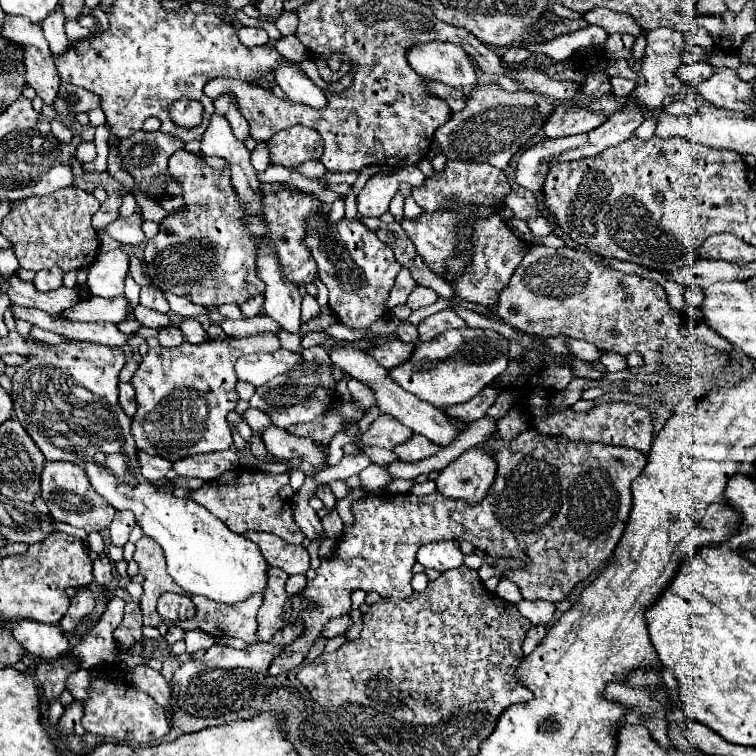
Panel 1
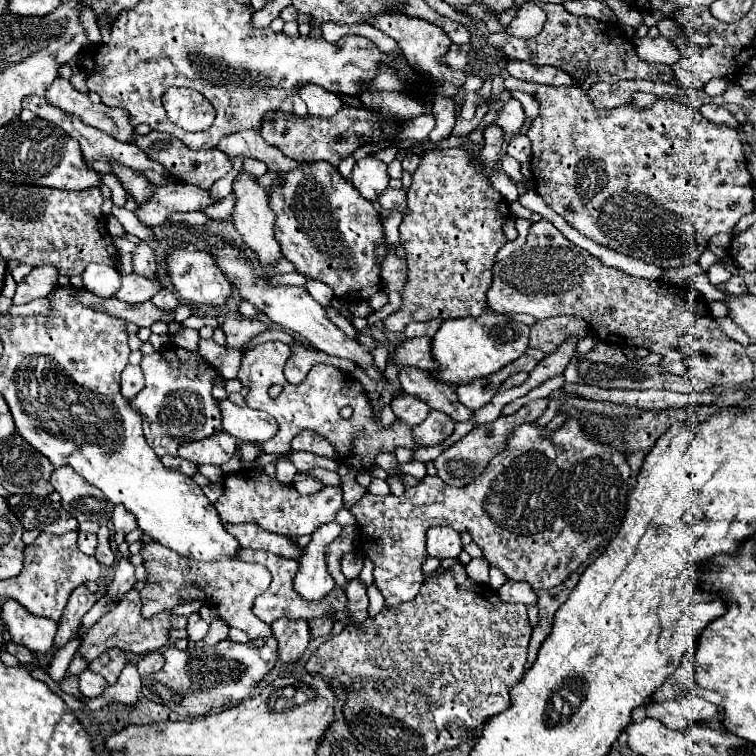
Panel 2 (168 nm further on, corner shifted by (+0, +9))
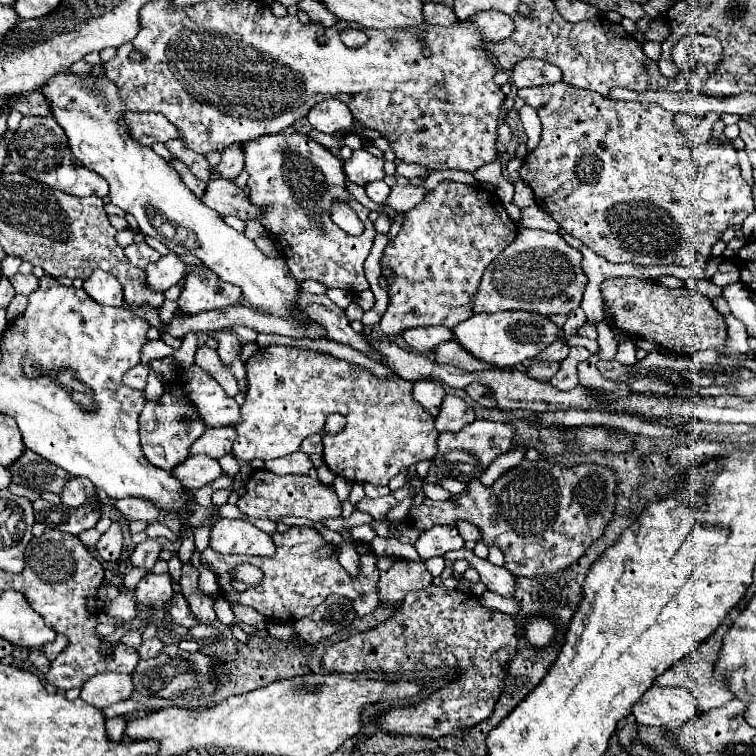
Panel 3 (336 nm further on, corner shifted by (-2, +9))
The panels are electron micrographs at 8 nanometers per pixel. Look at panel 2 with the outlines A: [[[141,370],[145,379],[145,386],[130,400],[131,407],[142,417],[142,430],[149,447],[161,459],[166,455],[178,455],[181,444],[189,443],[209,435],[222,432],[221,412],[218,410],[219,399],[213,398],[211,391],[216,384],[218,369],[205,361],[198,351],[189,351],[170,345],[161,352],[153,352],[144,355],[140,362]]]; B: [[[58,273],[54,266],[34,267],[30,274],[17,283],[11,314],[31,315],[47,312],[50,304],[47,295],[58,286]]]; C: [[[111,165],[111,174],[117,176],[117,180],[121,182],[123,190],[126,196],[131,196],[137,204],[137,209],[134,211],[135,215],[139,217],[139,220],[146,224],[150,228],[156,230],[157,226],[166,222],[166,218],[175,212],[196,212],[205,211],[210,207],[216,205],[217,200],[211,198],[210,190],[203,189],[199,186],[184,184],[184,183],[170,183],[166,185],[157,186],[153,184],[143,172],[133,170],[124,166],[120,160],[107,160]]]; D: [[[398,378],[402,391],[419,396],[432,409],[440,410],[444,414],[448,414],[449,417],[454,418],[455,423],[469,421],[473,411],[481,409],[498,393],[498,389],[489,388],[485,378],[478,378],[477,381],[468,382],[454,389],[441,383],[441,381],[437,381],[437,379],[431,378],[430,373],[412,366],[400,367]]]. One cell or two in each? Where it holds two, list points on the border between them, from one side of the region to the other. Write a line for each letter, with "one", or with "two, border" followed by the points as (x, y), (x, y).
A: one
B: two, border (45, 298), (35, 298), (23, 304), (13, 305)
C: two, border (158, 187), (155, 190), (155, 194), (138, 208)
D: two, border (455, 389), (454, 392), (457, 399), (472, 411)

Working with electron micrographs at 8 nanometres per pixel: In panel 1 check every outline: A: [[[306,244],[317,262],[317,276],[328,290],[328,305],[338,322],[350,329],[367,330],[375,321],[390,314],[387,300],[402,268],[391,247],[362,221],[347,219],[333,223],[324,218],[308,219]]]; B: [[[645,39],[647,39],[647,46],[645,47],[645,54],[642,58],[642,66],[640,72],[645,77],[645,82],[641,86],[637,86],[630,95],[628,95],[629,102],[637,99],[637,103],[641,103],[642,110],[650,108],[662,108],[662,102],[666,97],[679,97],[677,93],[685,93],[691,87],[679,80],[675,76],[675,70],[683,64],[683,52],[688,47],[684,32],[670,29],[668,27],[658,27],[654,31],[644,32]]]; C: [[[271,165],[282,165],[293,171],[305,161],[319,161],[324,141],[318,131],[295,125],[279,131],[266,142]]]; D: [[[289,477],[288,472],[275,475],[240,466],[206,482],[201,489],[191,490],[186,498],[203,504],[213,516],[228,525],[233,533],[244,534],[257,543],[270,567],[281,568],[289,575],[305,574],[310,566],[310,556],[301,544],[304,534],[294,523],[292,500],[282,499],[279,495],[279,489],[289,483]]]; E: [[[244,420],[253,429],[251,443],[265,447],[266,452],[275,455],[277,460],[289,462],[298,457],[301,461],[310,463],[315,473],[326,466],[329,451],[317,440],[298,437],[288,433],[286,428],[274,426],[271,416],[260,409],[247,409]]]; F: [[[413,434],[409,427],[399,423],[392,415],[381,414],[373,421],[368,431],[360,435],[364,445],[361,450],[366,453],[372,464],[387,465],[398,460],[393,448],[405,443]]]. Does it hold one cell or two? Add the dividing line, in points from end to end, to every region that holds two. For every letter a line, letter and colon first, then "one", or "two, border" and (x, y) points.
A: one
B: one
C: one
D: two, border (244, 534), (250, 529), (261, 530), (272, 532), (289, 543), (300, 544)
E: two, border (273, 426), (266, 427), (261, 434), (261, 439), (265, 446)
F: two, border (364, 446), (382, 446), (392, 450)

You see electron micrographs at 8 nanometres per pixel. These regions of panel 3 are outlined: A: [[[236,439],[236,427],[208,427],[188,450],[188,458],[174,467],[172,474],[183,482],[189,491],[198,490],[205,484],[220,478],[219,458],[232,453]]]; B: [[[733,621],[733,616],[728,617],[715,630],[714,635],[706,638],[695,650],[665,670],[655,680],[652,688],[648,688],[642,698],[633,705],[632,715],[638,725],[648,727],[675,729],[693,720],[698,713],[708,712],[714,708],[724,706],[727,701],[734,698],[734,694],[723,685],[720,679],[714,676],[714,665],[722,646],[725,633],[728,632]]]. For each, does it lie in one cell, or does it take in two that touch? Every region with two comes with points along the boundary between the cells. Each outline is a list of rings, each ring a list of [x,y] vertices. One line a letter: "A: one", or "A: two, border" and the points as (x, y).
A: two, border (189, 456), (202, 453), (205, 456), (217, 459)
B: two, border (655, 684), (663, 687), (685, 687), (692, 694), (698, 712)

